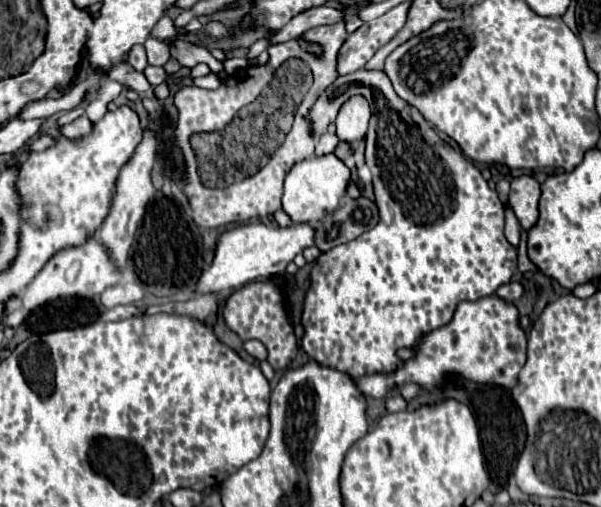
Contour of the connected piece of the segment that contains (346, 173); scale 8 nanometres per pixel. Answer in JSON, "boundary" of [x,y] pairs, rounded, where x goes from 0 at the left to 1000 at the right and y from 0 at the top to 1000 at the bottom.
{"boundary":[[[557,304],[524,308],[514,316],[494,320],[474,351],[471,414],[484,426],[488,438],[524,442],[564,410],[564,398],[574,387],[581,363],[584,363],[584,335]]]}

